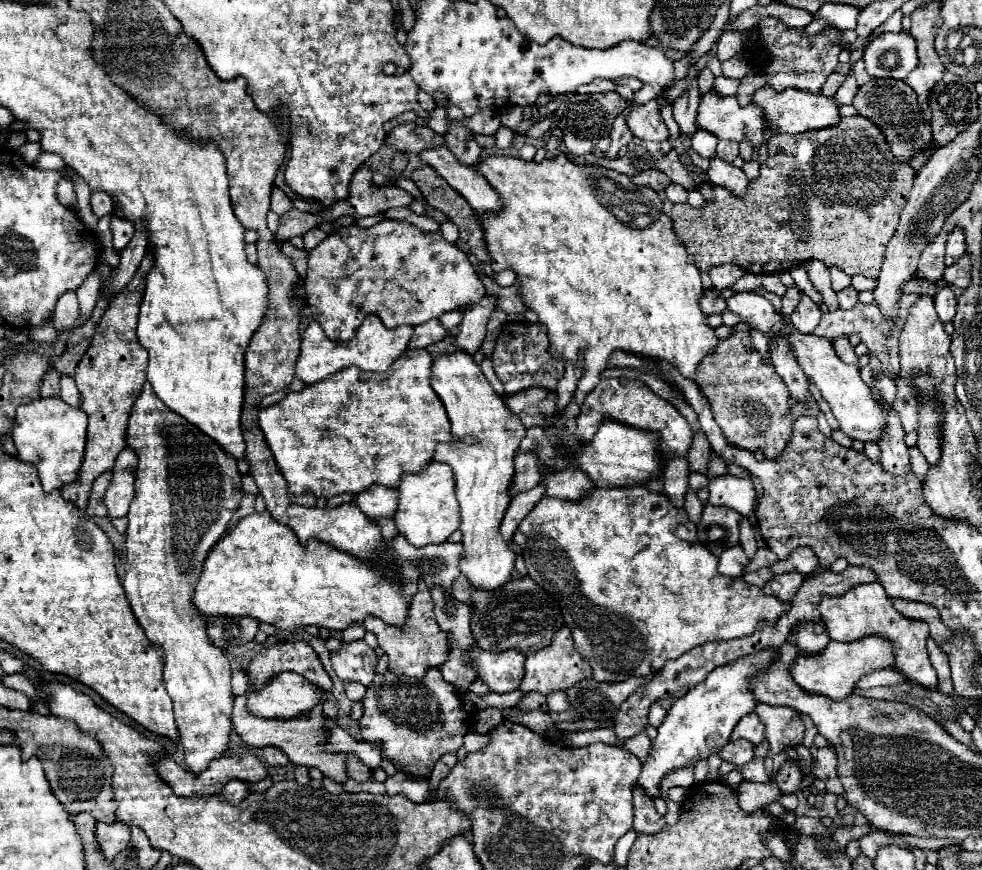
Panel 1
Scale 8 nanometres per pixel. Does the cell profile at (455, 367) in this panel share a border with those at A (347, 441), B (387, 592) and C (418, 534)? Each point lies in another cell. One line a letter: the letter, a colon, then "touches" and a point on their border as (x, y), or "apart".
A: touches (439, 397)
B: touches (459, 557)
C: touches (455, 488)

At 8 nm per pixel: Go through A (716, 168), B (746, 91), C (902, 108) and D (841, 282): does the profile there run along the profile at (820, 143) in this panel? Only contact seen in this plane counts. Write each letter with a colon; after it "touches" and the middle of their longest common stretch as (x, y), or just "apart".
A: touches (732, 193)
B: apart
C: touches (885, 138)
D: touches (841, 270)

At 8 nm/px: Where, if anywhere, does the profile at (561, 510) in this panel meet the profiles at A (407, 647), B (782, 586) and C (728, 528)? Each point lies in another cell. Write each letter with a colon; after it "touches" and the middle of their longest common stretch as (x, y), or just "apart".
A: apart
B: touches (774, 596)
C: touches (704, 545)

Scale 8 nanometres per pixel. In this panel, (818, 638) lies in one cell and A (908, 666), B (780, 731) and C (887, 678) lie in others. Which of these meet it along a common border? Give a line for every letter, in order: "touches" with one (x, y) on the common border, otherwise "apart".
A: touches (826, 629)
B: apart
C: apart

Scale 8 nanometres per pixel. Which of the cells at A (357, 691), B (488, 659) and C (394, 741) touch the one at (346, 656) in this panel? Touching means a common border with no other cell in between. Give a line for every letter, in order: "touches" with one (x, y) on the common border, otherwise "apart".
A: touches (357, 683)
B: apart
C: touches (372, 680)

